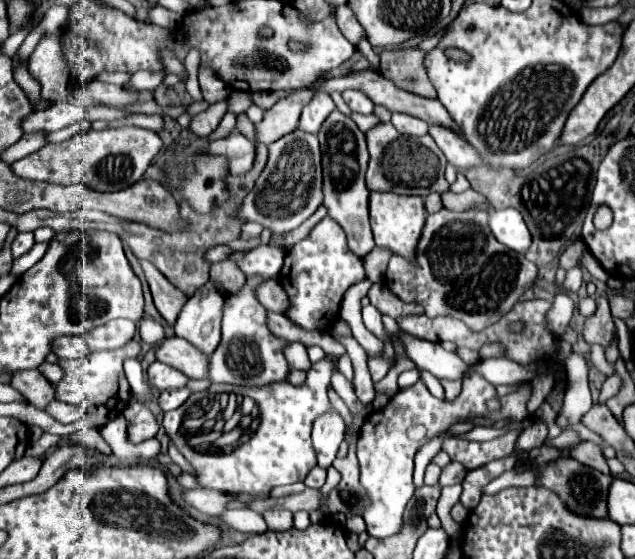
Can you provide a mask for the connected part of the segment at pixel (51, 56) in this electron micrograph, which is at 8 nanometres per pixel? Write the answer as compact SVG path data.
M60 35L40 39L30 55L30 71L42 83L42 98L54 100L69 92L67 63L60 53Z

